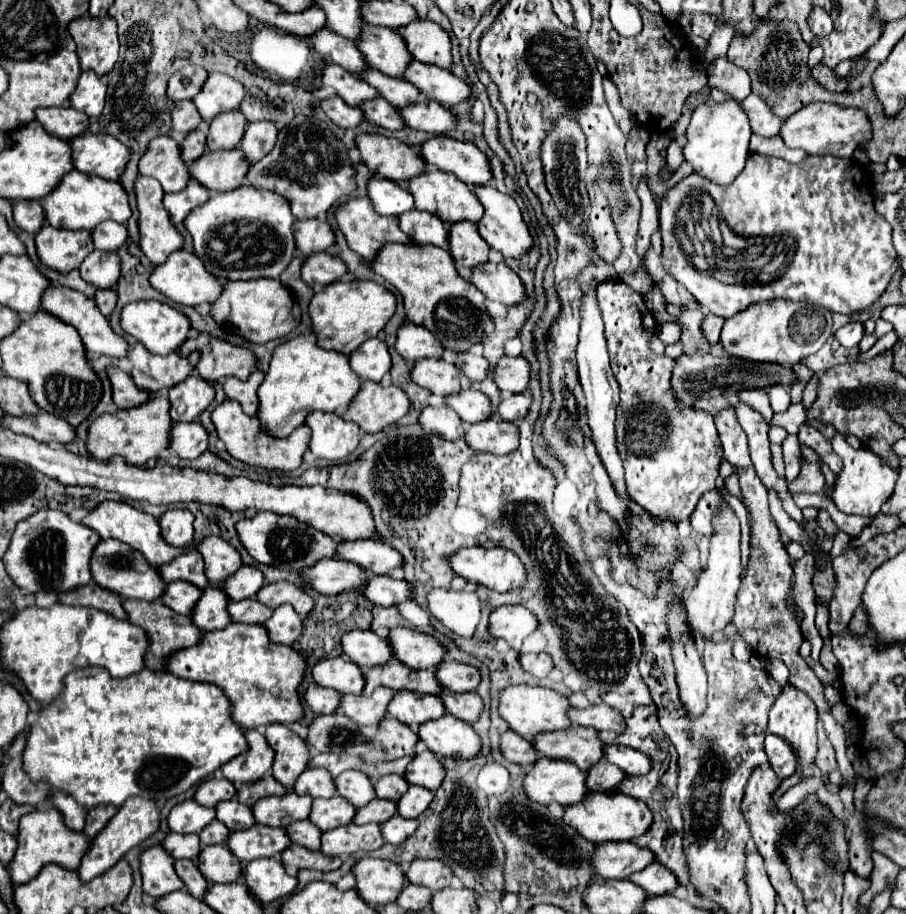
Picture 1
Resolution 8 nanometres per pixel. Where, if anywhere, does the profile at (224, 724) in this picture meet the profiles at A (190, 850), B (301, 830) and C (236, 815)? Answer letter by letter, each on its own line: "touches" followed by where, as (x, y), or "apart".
A: apart
B: apart
C: apart

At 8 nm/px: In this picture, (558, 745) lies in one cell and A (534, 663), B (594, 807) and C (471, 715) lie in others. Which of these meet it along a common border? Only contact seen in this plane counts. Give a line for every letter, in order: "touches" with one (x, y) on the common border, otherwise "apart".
A: apart
B: apart
C: apart

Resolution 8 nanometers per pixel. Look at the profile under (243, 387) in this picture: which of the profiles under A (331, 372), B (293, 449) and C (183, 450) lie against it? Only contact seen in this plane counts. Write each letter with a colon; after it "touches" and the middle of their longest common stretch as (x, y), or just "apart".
A: touches (257, 394)
B: touches (241, 408)
C: apart

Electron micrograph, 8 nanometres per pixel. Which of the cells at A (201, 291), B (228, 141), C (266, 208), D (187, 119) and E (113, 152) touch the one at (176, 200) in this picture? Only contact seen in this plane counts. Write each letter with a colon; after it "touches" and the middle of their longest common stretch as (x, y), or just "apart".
A: apart
B: apart
C: touches (197, 207)
D: apart
E: apart

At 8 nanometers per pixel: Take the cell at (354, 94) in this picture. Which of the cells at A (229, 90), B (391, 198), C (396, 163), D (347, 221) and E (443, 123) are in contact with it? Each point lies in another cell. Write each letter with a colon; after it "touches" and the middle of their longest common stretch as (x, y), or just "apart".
A: apart
B: apart
C: apart
D: apart
E: apart

